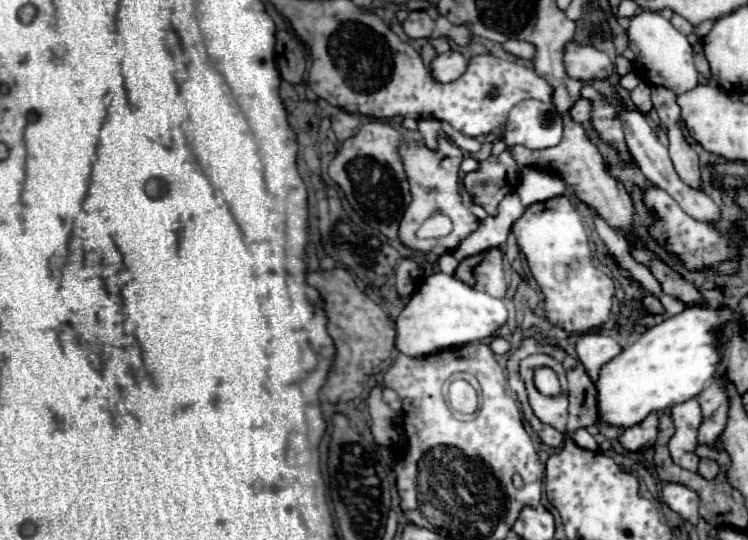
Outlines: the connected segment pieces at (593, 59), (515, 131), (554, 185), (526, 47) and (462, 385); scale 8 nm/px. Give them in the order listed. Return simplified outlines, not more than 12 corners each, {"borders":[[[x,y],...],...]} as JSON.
{"borders":[[[569,42],[563,64],[573,80],[591,82],[613,72],[595,46]],[[521,100],[503,140],[529,150],[561,142],[553,104]],[[525,166],[517,196],[523,206],[561,196],[559,174]],[[507,40],[501,44],[505,52],[533,60],[535,46],[523,40]],[[463,380],[449,388],[459,412],[475,412],[477,394]]]}

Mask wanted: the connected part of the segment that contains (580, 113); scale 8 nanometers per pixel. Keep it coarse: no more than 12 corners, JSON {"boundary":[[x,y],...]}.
{"boundary":[[579,98],[571,110],[569,116],[579,122],[589,122],[591,102],[585,98]]}

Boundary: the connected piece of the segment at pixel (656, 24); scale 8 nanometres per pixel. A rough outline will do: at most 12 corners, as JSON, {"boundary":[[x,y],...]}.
{"boundary":[[659,12],[631,18],[635,70],[651,86],[693,90],[689,40]]}

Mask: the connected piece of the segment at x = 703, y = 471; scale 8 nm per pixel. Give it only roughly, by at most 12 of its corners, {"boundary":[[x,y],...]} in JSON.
{"boundary":[[699,460],[697,474],[713,480],[719,474],[715,460]]}

